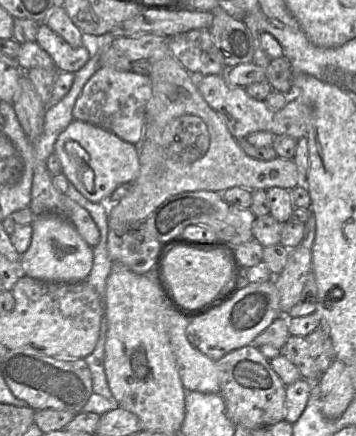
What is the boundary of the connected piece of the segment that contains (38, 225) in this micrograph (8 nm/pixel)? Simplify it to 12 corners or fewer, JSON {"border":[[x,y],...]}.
{"border":[[35,217],[22,275],[85,281],[94,248],[68,220]]}

